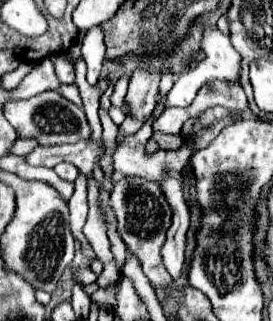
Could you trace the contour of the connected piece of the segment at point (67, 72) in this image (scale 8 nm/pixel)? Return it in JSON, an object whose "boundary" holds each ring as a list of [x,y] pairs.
{"boundary":[[[48,55],[50,61],[56,67],[56,75],[60,83],[72,83],[74,81],[74,65],[66,59],[66,55]]]}

